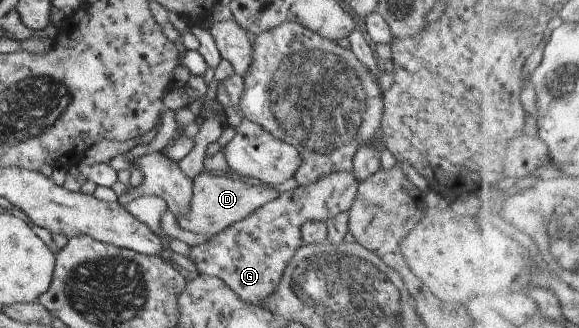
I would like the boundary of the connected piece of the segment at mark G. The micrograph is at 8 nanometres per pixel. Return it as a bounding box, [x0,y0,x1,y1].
[188,171,357,309]

